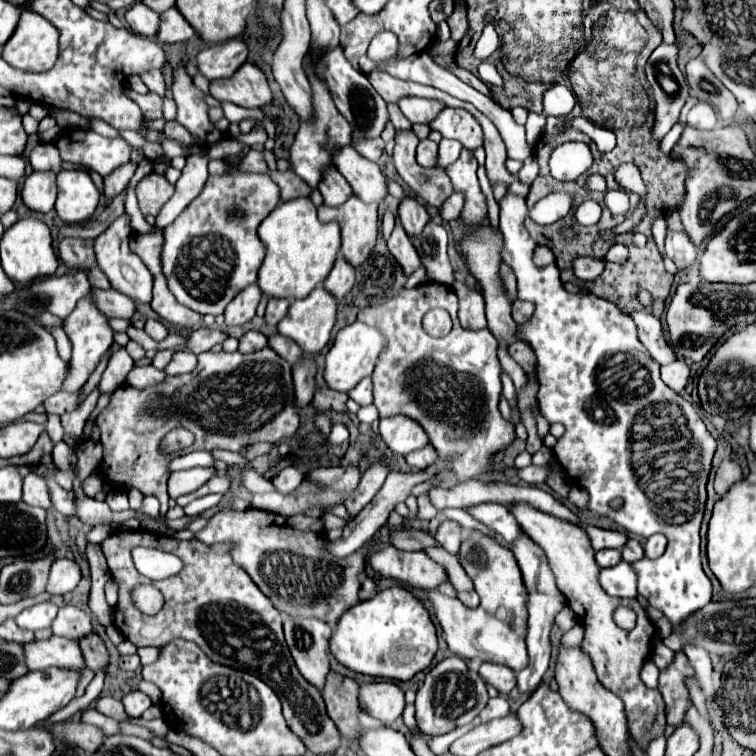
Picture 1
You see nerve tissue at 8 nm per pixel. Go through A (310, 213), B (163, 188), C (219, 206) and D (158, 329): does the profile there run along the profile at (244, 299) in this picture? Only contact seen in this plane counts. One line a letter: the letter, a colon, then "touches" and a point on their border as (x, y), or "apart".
A: touches (260, 288)
B: apart
C: touches (236, 295)
D: apart

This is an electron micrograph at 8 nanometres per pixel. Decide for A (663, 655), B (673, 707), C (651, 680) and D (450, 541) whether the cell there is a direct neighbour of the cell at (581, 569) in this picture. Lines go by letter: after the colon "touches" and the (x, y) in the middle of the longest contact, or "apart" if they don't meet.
A: touches (651, 646)
B: touches (664, 704)
C: touches (641, 678)
D: apart

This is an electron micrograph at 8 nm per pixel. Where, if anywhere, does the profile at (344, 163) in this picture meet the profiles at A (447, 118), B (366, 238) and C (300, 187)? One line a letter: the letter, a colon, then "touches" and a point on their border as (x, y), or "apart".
A: apart
B: touches (364, 201)
C: apart

